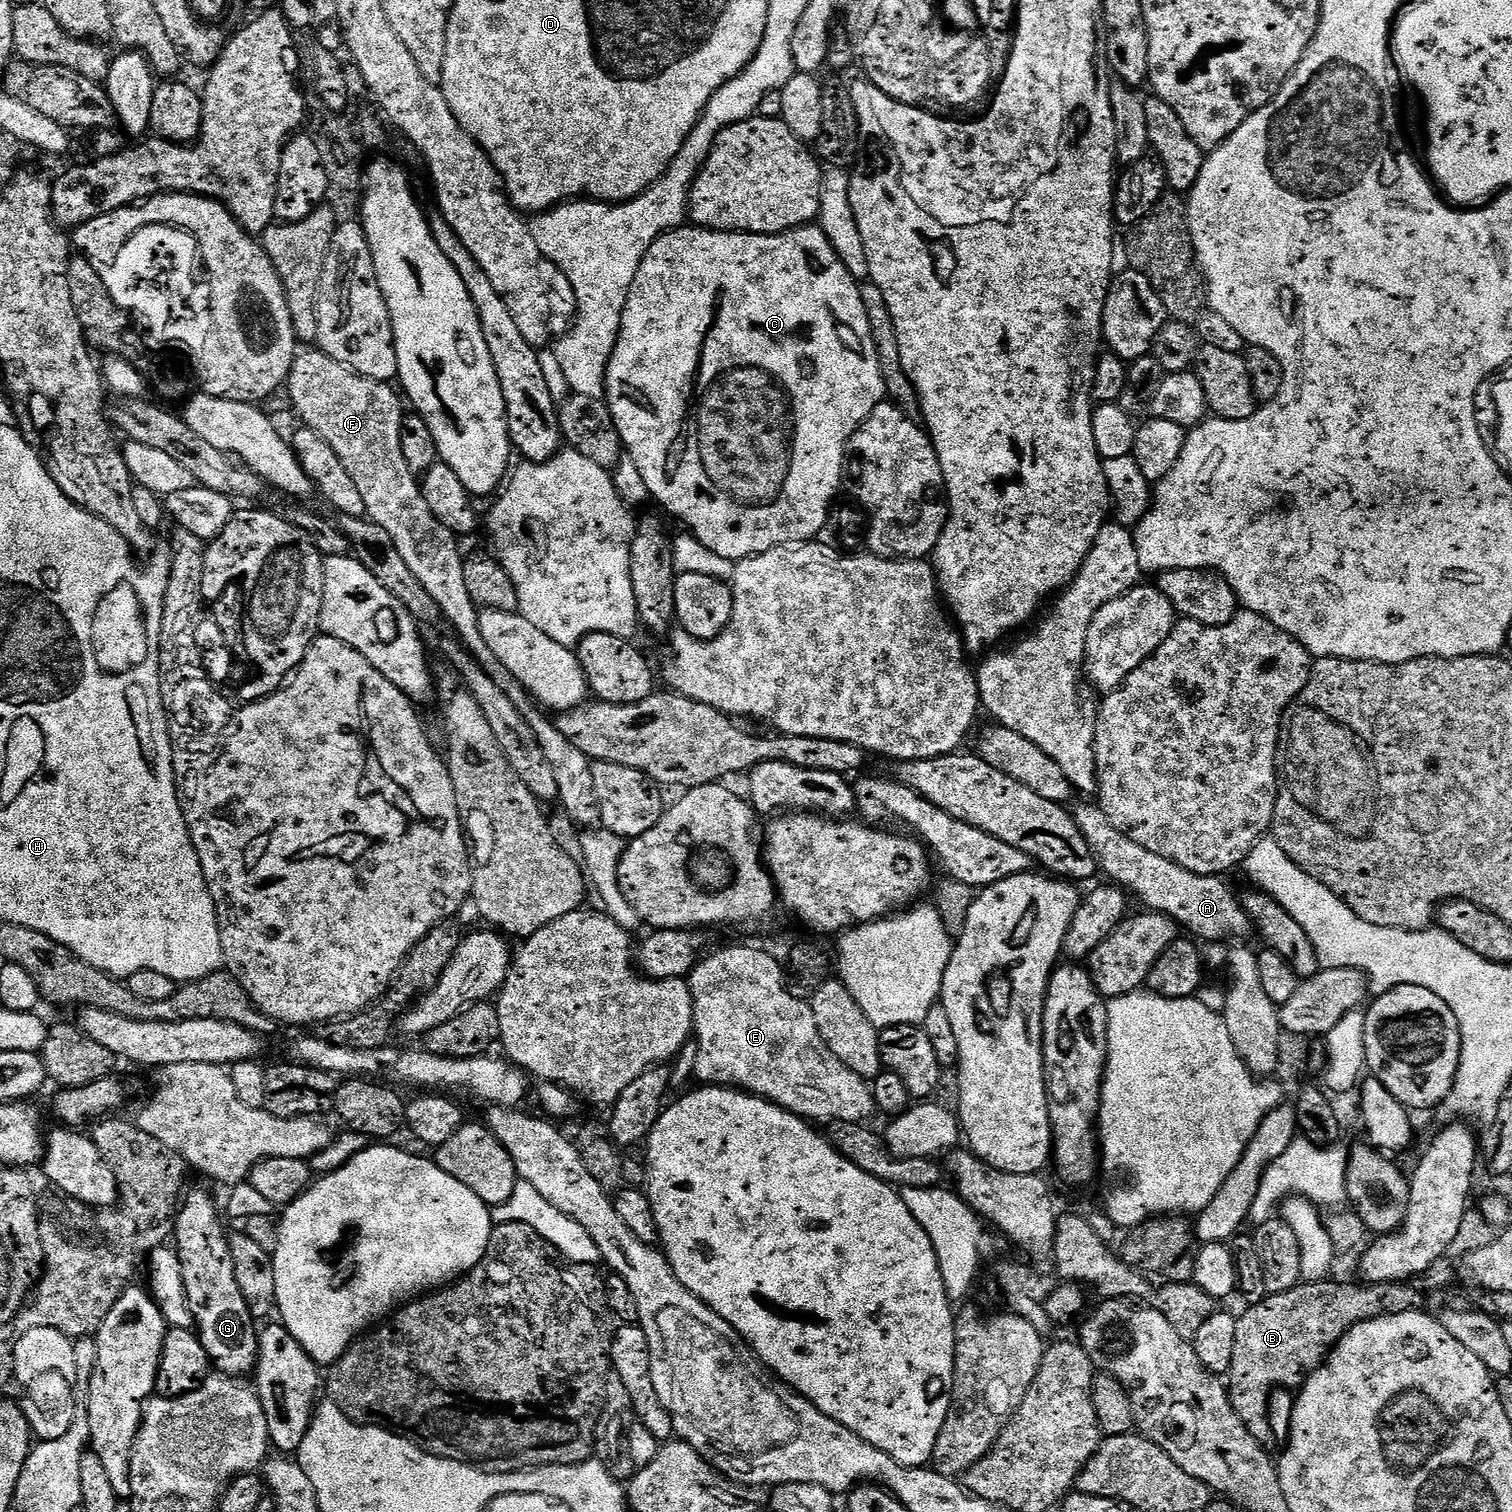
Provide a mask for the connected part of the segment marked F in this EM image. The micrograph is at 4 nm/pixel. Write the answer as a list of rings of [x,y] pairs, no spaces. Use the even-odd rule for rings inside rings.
[[[316,350],[305,356],[304,353],[297,355],[286,392],[292,395],[297,410],[304,415],[308,423],[305,425],[336,451],[340,461],[348,467],[349,474],[356,479],[364,496],[367,519],[382,526],[382,530],[394,538],[394,546],[398,546],[406,566],[410,566],[426,592],[438,602],[441,615],[453,624],[464,647],[476,656],[534,728],[542,748],[546,750],[546,758],[550,758],[556,771],[563,807],[578,825],[594,826],[594,818],[602,818],[602,815],[599,803],[593,808],[586,806],[590,802],[590,775],[586,776],[586,766],[593,766],[593,761],[582,758],[582,750],[559,732],[555,719],[532,699],[518,678],[512,676],[510,669],[496,659],[494,650],[483,637],[480,625],[482,612],[470,594],[466,556],[460,553],[461,541],[456,533],[442,526],[426,502],[417,473],[408,464],[408,454],[404,451],[406,411],[400,405],[401,393],[396,393],[392,387],[391,383],[362,376],[342,362],[325,356],[323,351]]]

